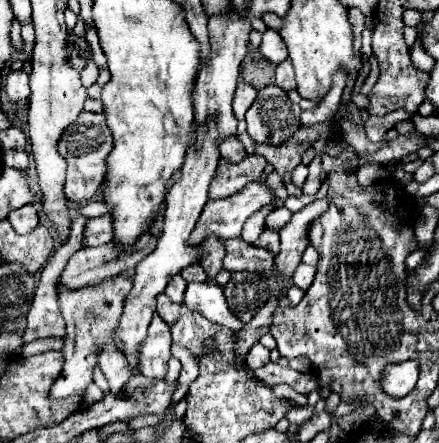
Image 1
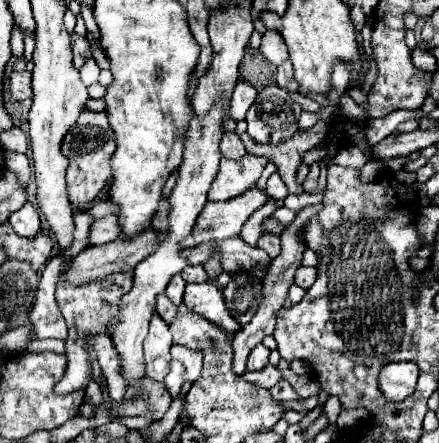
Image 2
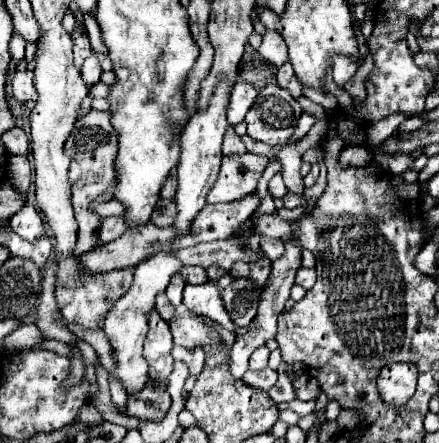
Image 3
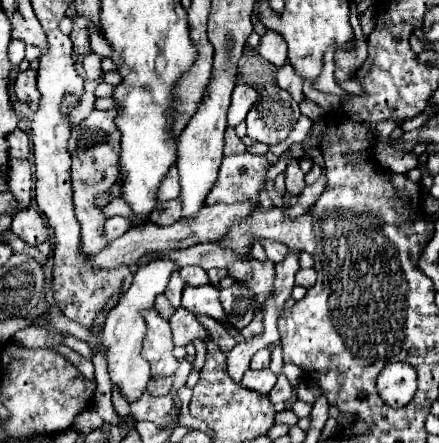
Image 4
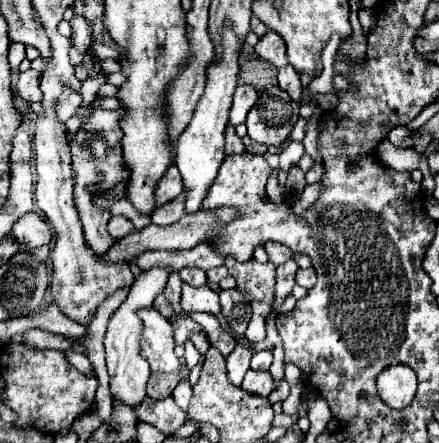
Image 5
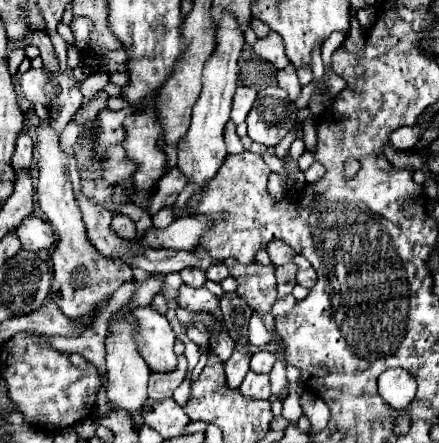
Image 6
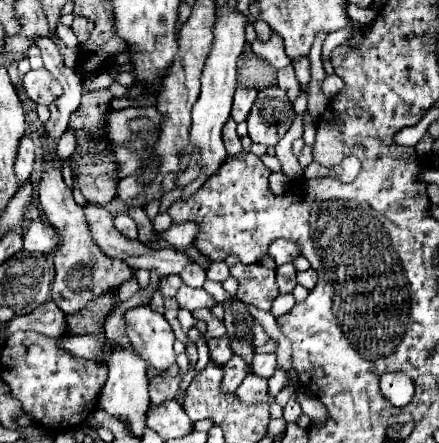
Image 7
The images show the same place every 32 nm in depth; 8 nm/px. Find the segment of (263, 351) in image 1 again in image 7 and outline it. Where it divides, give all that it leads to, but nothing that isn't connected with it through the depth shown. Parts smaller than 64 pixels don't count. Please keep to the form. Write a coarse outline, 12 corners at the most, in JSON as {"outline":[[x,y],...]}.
{"outline":[[256,354],[254,374],[272,378],[276,372],[276,354]]}

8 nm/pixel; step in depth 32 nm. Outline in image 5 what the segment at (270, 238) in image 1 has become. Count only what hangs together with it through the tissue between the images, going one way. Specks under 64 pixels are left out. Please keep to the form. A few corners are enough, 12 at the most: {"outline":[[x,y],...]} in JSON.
{"outline":[[268,242],[264,248],[270,262],[284,264],[294,256],[286,244]]}

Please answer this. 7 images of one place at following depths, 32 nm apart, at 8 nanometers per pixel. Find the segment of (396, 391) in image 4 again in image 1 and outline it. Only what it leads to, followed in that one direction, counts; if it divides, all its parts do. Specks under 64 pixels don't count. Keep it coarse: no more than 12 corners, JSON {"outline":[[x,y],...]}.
{"outline":[[416,360],[390,364],[382,390],[392,398],[410,394],[418,380]]}

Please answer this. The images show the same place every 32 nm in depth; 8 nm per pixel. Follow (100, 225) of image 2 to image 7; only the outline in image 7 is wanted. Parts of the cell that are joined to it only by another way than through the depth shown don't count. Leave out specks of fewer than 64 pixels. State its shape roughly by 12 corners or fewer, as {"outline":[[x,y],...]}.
{"outline":[[128,214],[114,218],[116,230],[128,238],[138,238],[138,228]]}

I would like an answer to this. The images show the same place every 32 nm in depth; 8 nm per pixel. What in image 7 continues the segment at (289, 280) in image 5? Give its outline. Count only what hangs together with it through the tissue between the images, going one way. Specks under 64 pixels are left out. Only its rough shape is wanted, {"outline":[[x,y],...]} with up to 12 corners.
{"outline":[[278,266],[276,278],[282,294],[296,286],[296,268]]}

